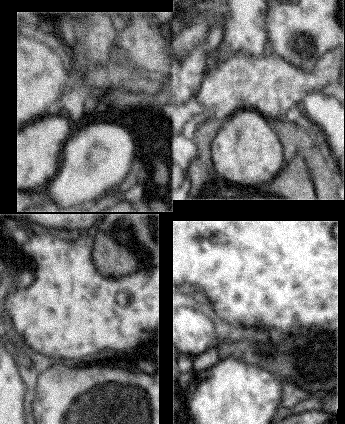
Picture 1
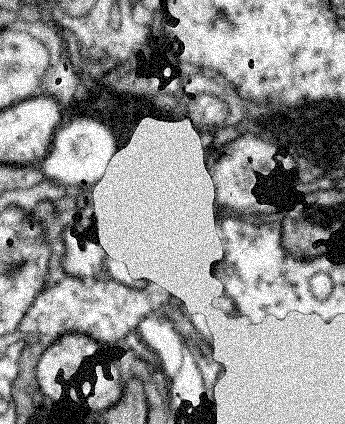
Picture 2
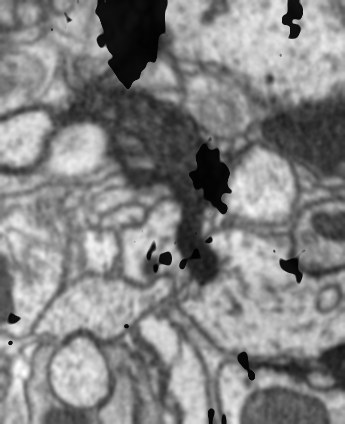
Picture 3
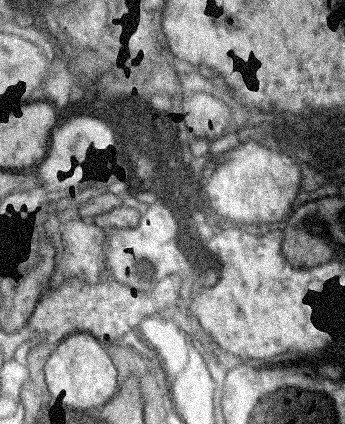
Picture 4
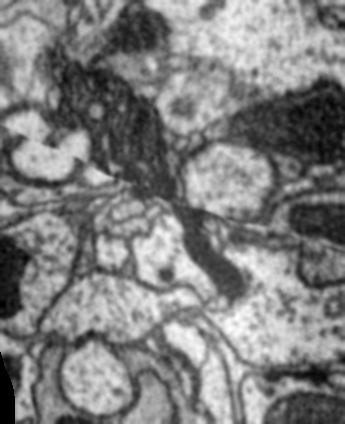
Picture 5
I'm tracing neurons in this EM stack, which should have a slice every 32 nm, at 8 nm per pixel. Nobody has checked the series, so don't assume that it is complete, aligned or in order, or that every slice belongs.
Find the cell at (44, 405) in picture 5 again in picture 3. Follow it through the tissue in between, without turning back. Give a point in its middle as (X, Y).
(42, 399)

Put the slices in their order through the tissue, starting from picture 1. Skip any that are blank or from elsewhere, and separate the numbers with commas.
1, 4, 2, 3, 5

